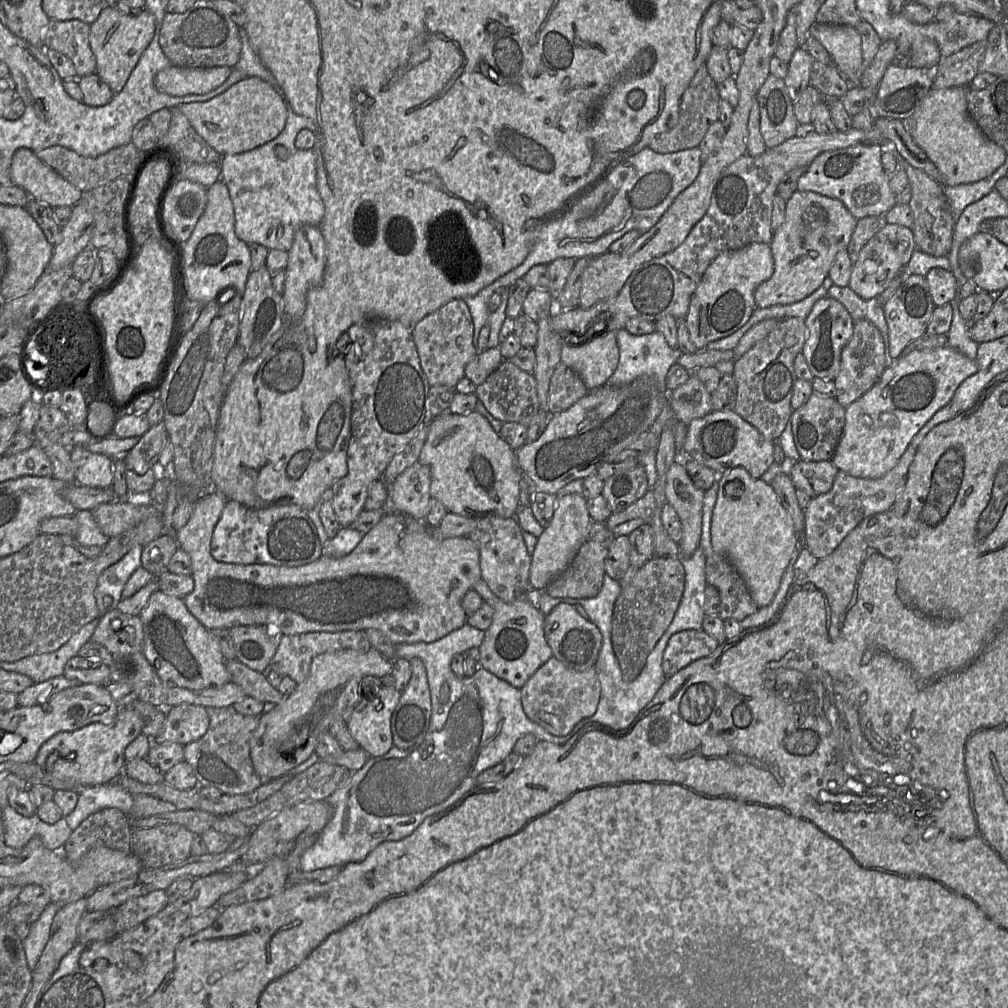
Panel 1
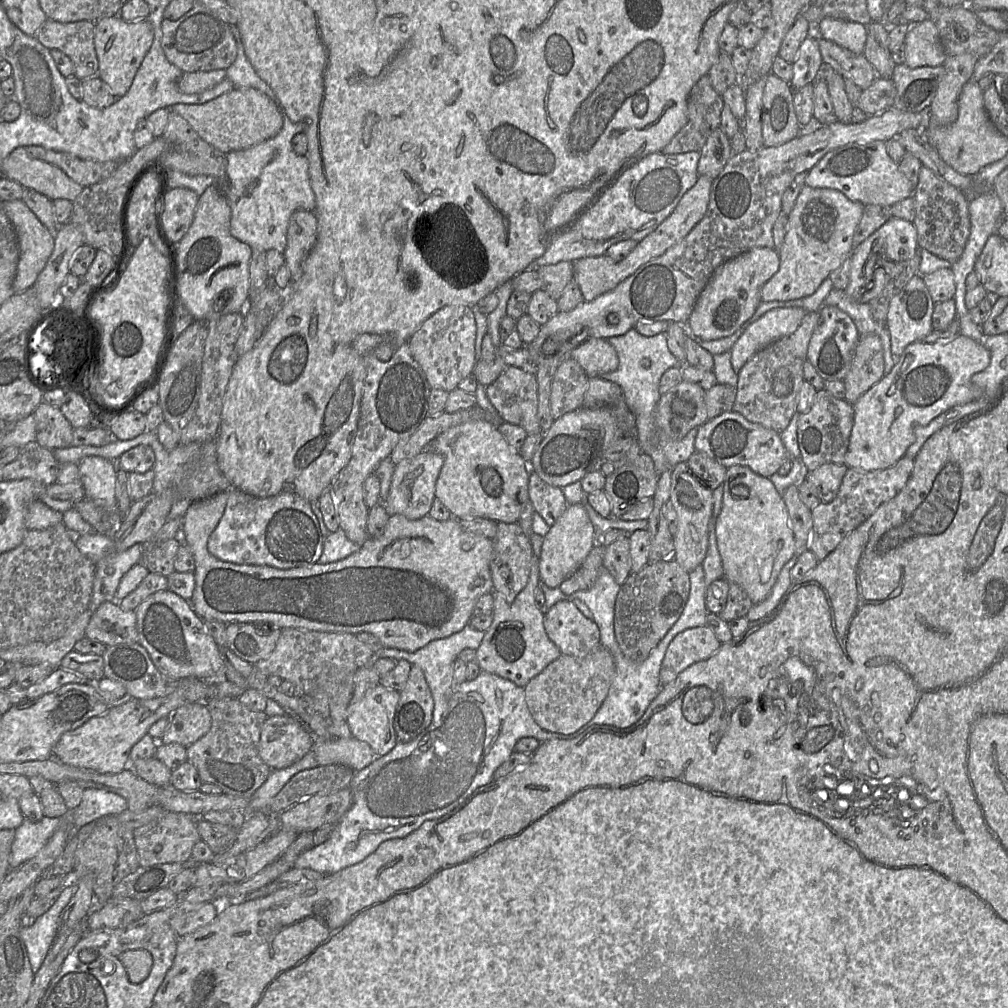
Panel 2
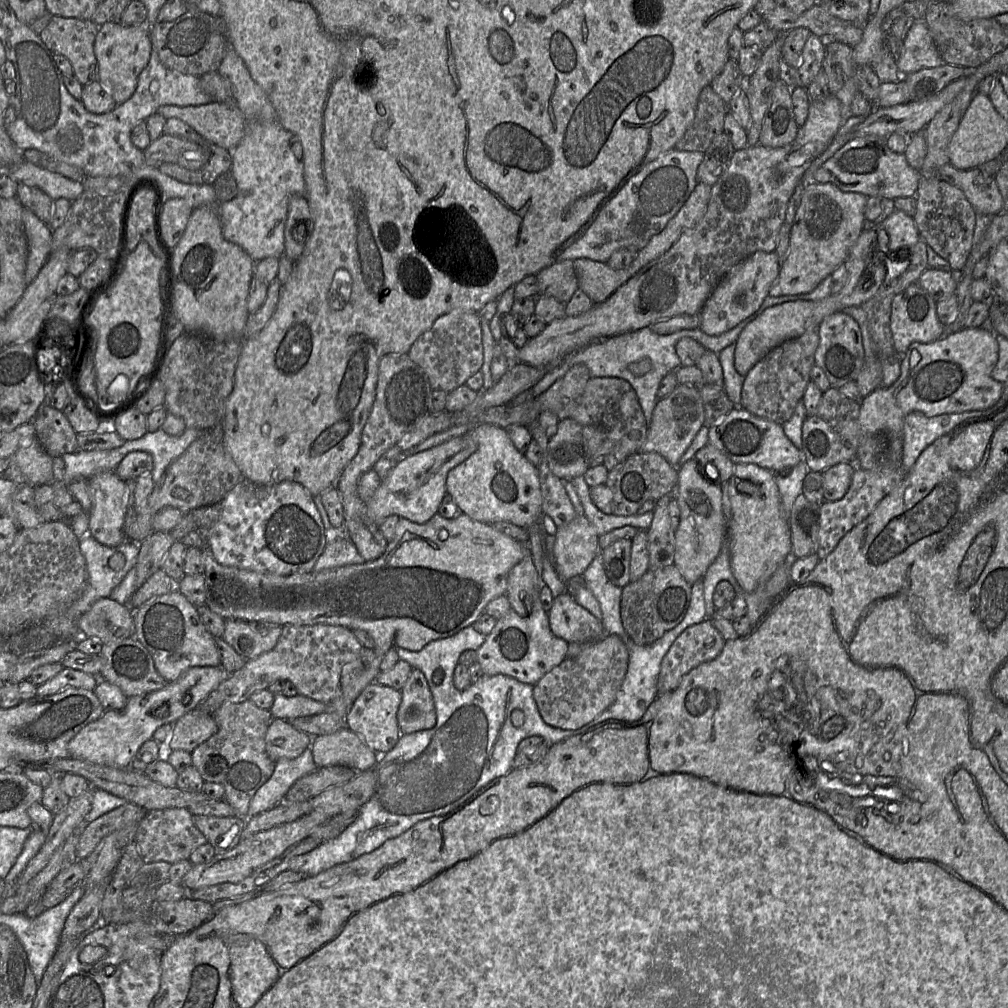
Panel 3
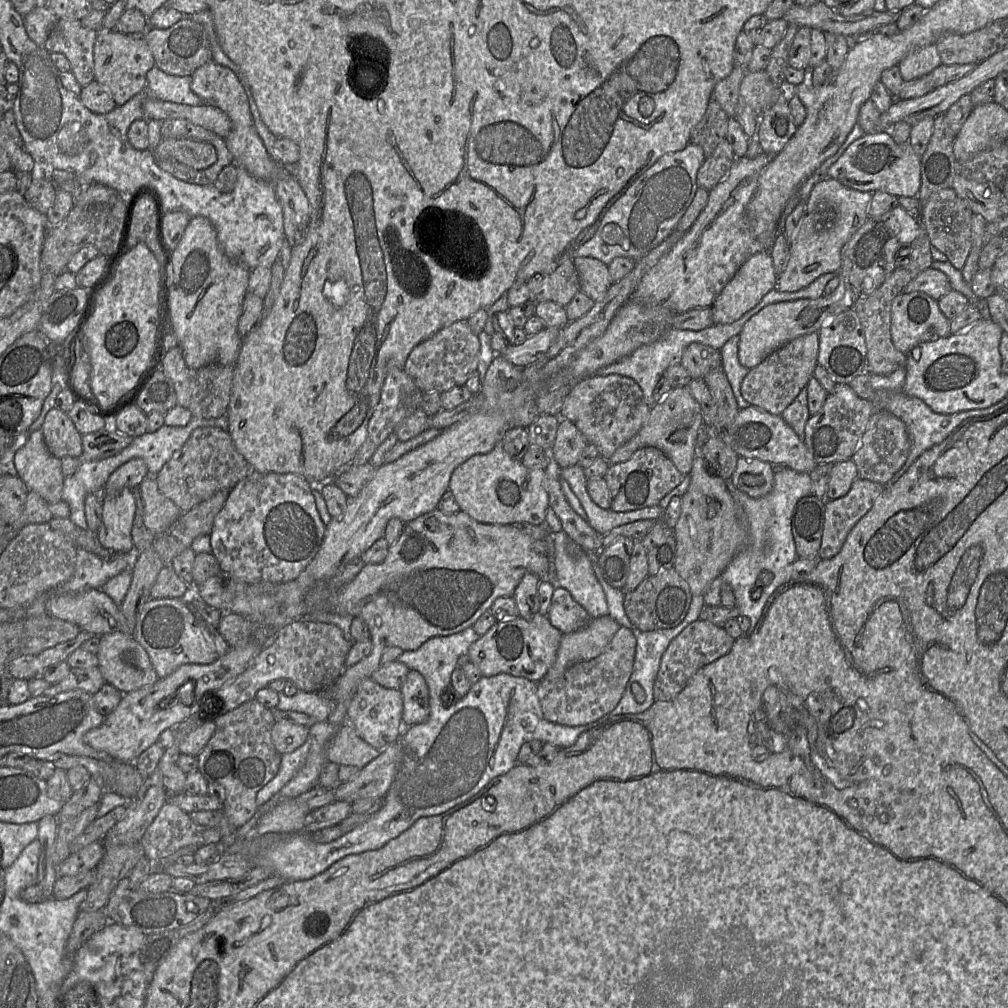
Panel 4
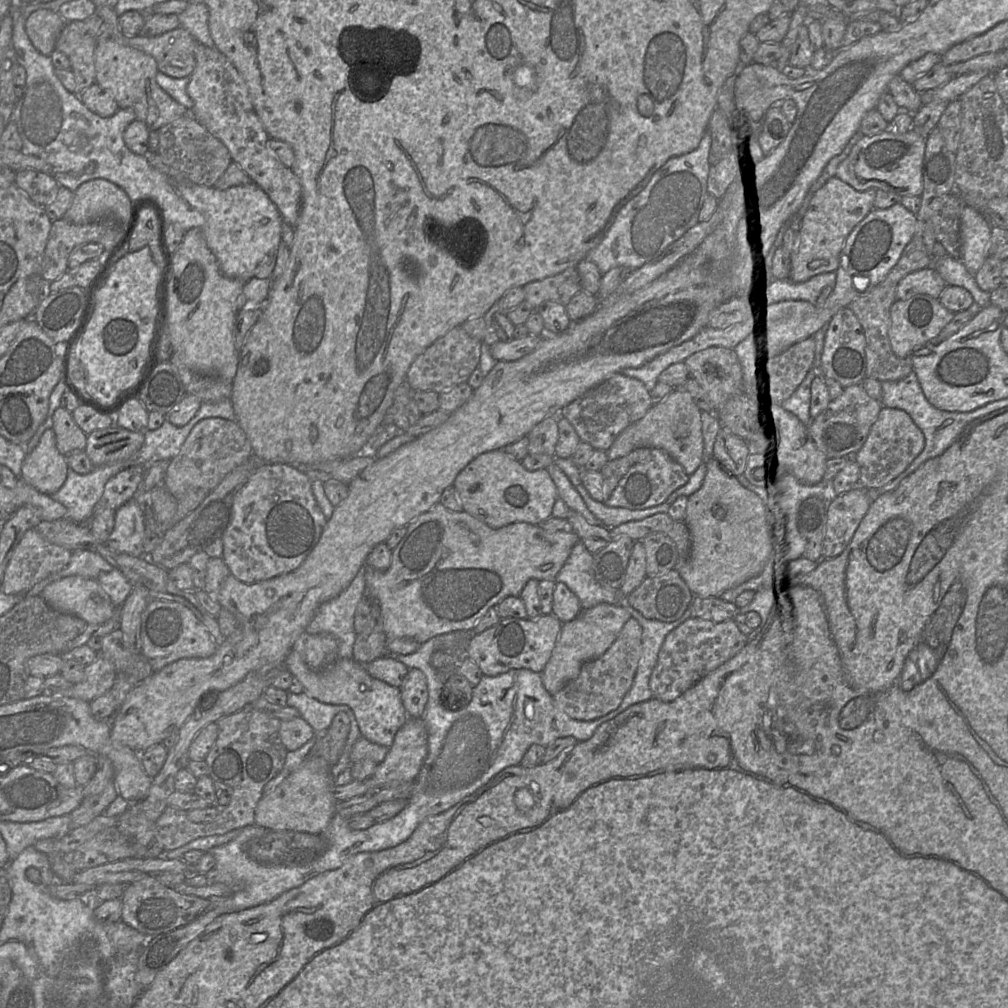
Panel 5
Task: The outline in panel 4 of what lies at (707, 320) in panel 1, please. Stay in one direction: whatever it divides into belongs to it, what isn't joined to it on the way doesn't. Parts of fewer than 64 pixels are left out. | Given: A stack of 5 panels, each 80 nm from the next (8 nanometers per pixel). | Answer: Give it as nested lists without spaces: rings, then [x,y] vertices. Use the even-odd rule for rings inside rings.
[[[760,252],[749,257],[713,302],[711,306],[713,323],[729,324],[740,319],[767,293],[776,288],[777,280],[778,275],[769,252]]]

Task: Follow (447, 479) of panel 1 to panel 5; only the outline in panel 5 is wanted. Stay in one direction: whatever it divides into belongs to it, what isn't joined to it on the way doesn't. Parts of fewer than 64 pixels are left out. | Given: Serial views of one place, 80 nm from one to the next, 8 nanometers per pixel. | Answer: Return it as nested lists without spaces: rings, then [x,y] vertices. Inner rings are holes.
[[[503,450],[484,452],[475,457],[458,473],[453,487],[463,510],[495,529],[515,522],[541,523],[552,517],[553,506],[559,497],[546,469],[528,471]]]

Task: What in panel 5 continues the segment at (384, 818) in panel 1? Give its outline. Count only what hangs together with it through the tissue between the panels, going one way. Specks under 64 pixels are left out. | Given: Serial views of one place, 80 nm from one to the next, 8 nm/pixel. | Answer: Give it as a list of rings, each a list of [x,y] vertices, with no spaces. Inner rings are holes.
[[[473,629],[453,631],[430,638],[412,654],[387,654],[409,669],[421,670],[426,676],[428,702],[420,718],[425,723],[428,734],[427,756],[412,782],[407,805],[394,817],[375,823],[367,829],[353,830],[349,827],[349,819],[334,815],[320,834],[327,843],[326,850],[308,864],[286,866],[286,869],[299,873],[303,882],[341,867],[357,853],[381,851],[406,841],[426,817],[450,809],[505,768],[520,764],[530,746],[538,744],[546,747],[563,737],[574,737],[578,742],[588,740],[601,724],[618,716],[616,711],[621,705],[596,720],[570,718],[554,705],[553,697],[543,686],[540,673],[524,668],[511,669],[496,676],[482,675],[480,682],[473,687],[471,699],[466,705],[460,708],[446,706],[442,701],[446,679],[431,665],[431,657],[439,650],[466,656],[472,636]]]

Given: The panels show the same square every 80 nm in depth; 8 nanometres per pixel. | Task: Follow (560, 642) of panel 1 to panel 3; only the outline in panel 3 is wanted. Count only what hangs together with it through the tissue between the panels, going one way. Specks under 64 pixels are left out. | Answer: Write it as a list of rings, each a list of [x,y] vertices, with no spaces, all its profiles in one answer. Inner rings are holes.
[[[569,592],[553,598],[547,616],[551,632],[567,643],[594,643],[606,635],[602,623],[578,605]]]

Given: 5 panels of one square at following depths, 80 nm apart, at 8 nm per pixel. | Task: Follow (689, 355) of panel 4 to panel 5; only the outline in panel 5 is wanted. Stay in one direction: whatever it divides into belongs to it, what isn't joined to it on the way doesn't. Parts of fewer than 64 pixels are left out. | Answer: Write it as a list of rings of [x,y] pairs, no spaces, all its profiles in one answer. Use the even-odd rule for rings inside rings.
[[[708,347],[691,354],[683,363],[689,377],[695,379],[706,392],[713,413],[723,406],[730,396],[742,393],[742,370],[733,349]]]

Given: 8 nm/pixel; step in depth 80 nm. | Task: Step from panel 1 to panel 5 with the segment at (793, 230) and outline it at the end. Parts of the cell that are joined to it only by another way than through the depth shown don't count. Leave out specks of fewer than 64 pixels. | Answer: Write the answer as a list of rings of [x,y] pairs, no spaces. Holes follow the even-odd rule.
[[[834,176],[815,192],[802,218],[799,242],[791,253],[791,281],[801,283],[815,275],[837,270],[844,243],[856,225],[872,211],[876,191],[874,188],[857,191]]]

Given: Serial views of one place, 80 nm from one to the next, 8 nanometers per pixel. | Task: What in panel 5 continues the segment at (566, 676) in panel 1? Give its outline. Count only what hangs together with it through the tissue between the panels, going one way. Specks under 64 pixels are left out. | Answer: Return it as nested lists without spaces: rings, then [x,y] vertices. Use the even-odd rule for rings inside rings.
[[[631,617],[610,648],[599,658],[585,663],[578,677],[552,696],[554,705],[570,718],[581,721],[592,721],[609,714],[619,707],[630,690],[641,653],[642,628],[637,619]]]

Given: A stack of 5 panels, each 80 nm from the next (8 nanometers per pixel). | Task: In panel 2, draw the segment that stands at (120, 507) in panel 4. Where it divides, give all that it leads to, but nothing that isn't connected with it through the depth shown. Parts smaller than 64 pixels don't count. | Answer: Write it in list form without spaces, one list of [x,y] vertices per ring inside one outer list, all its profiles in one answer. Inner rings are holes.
[[[88,456],[77,465],[86,498],[97,503],[110,515],[118,512],[115,495],[116,464],[100,456]]]

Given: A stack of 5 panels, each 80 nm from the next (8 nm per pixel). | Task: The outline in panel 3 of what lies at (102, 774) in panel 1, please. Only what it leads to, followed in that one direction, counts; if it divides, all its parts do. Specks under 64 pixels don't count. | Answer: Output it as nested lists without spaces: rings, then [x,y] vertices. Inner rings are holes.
[[[196,666],[189,668],[177,680],[159,690],[128,698],[126,705],[117,710],[106,710],[98,719],[90,722],[82,728],[69,742],[68,750],[70,756],[76,759],[87,760],[96,764],[128,768],[140,747],[149,739],[153,733],[164,724],[173,724],[189,711],[197,708],[199,704],[230,674],[221,666]]]

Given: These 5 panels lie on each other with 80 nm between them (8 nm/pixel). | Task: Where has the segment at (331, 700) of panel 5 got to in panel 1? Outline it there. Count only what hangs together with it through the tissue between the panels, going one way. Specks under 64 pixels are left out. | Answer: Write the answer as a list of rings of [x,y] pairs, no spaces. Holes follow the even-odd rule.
[[[380,687],[354,708],[347,727],[369,757],[383,756],[393,747],[391,718],[400,696],[396,689]]]

